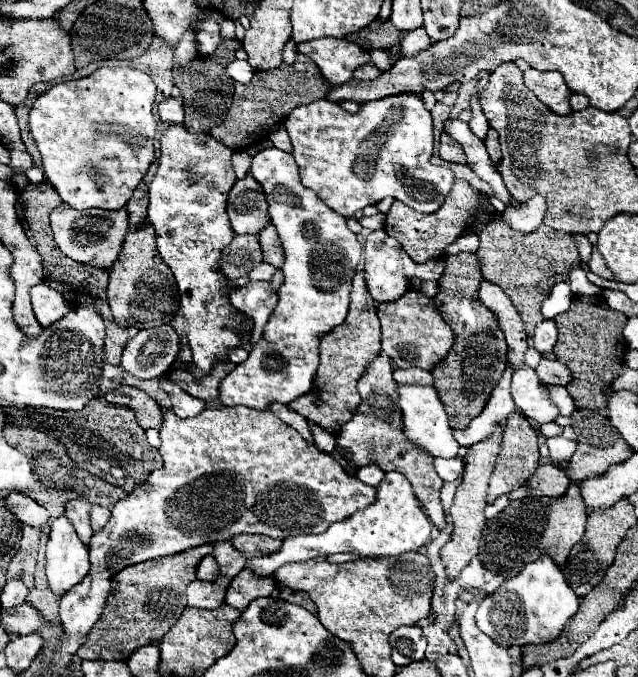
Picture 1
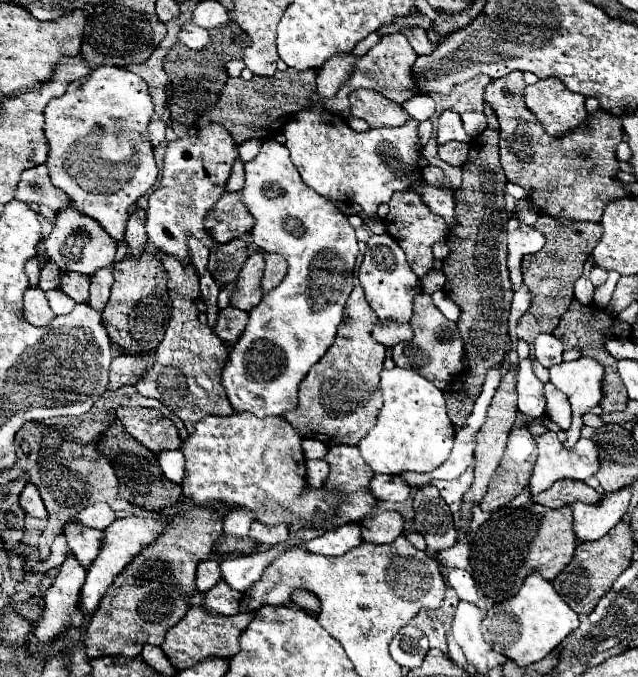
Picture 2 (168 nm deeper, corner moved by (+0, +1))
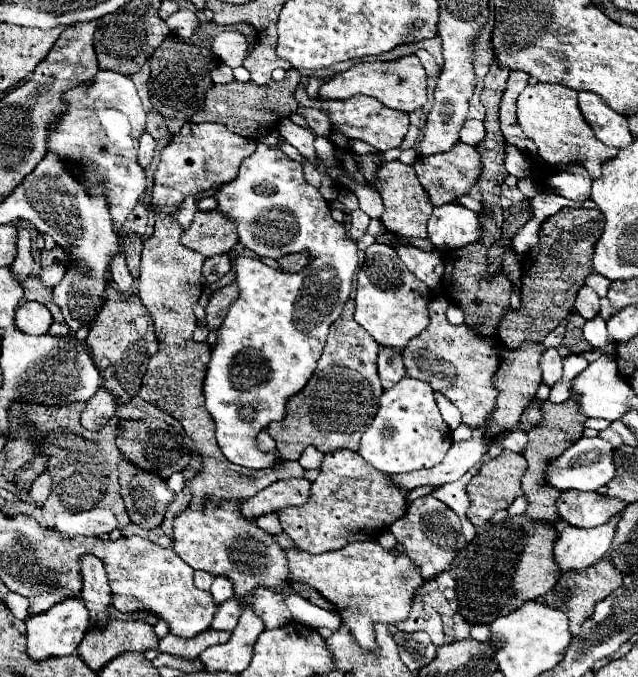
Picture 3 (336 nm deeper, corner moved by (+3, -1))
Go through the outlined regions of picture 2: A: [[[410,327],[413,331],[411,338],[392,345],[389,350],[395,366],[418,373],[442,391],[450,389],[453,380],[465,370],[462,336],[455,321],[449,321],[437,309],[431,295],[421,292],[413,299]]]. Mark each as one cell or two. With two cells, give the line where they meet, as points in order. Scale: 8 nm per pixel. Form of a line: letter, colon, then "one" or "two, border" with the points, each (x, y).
A: one

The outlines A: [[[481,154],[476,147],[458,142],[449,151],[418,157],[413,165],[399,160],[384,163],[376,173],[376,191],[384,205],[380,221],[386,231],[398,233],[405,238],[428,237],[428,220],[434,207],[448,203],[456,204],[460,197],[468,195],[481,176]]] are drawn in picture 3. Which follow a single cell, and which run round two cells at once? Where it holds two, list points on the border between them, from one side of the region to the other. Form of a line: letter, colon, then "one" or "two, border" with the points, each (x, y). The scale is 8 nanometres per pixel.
A: two, border (412, 165), (415, 178), (433, 207)

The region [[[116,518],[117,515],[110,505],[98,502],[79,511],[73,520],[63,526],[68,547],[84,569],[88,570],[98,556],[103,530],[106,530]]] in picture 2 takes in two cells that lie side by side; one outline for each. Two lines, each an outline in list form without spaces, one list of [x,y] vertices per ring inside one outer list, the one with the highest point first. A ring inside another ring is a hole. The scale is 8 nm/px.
[[[98,502],[79,511],[74,519],[92,529],[106,530],[116,518],[117,515],[110,505]]]
[[[73,519],[63,526],[63,534],[70,550],[74,552],[82,567],[88,570],[95,557],[98,556],[103,530],[92,529]]]

